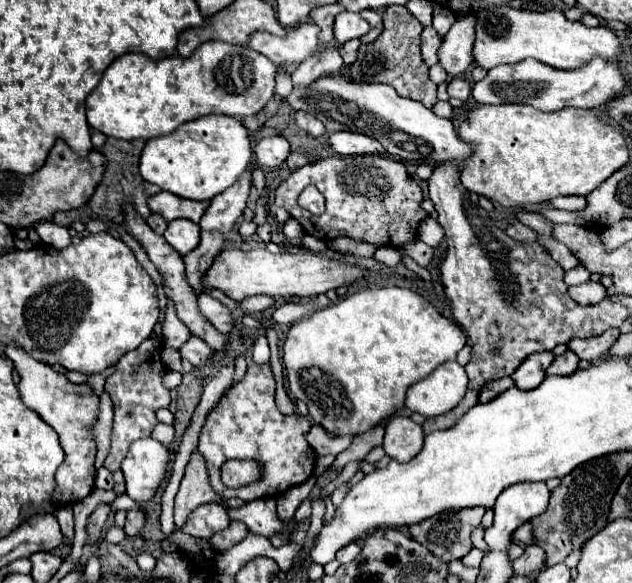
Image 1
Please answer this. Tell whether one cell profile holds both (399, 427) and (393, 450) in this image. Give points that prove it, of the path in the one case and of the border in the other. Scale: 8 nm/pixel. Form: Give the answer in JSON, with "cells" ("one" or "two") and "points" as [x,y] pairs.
{"cells":"one","points":[[399,439]]}

